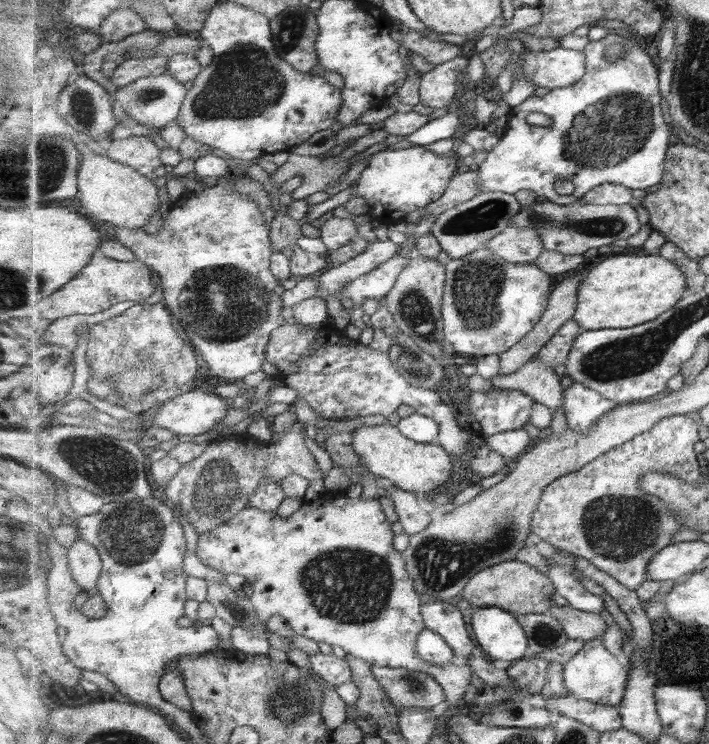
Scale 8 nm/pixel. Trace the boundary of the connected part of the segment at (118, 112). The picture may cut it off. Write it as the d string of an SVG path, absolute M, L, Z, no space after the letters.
M168 72L159 76L139 78L135 82L116 88L115 93L112 95L115 118L117 118L119 124L123 124L123 120L131 118L131 120L146 125L148 128L165 128L176 124L182 104L187 98L187 93L188 85L179 82Z

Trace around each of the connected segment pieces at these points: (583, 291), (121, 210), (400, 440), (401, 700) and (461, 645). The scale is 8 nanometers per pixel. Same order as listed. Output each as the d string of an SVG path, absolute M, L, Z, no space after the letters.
M626 252L610 254L608 258L585 270L583 281L579 285L574 320L587 330L633 328L659 318L671 310L688 294L688 279L680 266L659 254L631 255Z
M92 149L81 150L81 163L79 163L79 191L81 191L80 207L83 214L95 216L97 220L111 222L115 226L126 229L143 229L149 218L158 212L161 205L159 186L154 180L132 166L127 166L113 160L107 154L96 154Z
M362 426L353 433L352 446L362 462L371 468L370 472L376 478L387 480L389 484L397 485L407 492L422 493L431 492L445 484L453 474L453 462L448 451L437 442L433 444L421 444L414 442L400 432L397 426Z
M378 665L372 666L372 672L398 709L431 709L447 700L441 683L425 672Z
M432 602L421 606L425 626L440 634L459 658L469 658L477 653L477 646L469 634L467 622L454 602Z

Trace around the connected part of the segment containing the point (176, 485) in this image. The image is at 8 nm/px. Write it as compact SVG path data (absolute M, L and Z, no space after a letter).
M298 422L292 426L291 433L271 442L259 441L249 433L231 434L225 439L212 441L200 458L181 467L179 474L163 489L169 504L171 502L179 513L185 515L197 536L201 536L232 521L250 504L251 496L265 481L281 482L291 474L299 474L307 481L321 479L323 470L305 444L305 427L306 424Z

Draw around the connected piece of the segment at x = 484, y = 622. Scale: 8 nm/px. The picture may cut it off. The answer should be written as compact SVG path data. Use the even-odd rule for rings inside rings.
M474 607L470 625L482 650L492 659L515 662L530 653L524 626L508 610Z

